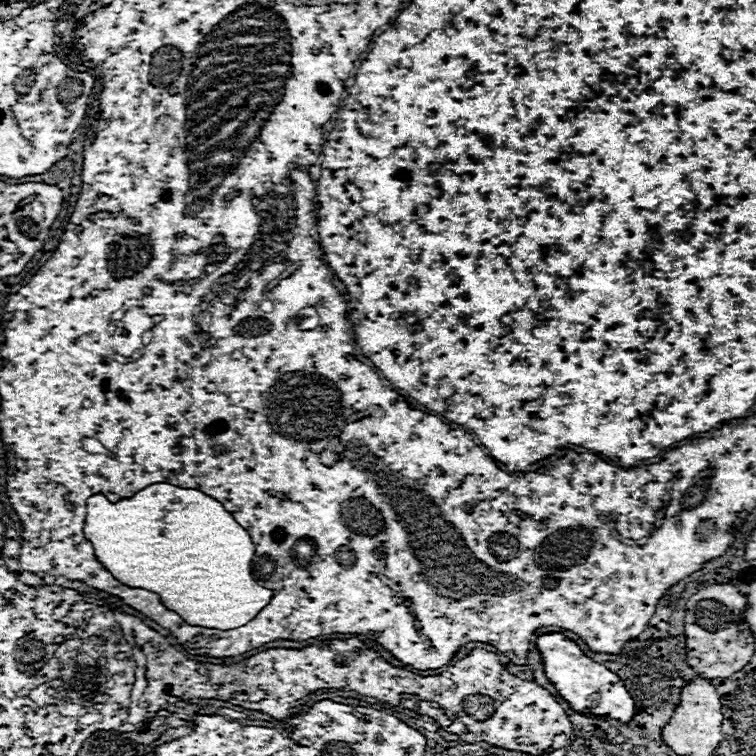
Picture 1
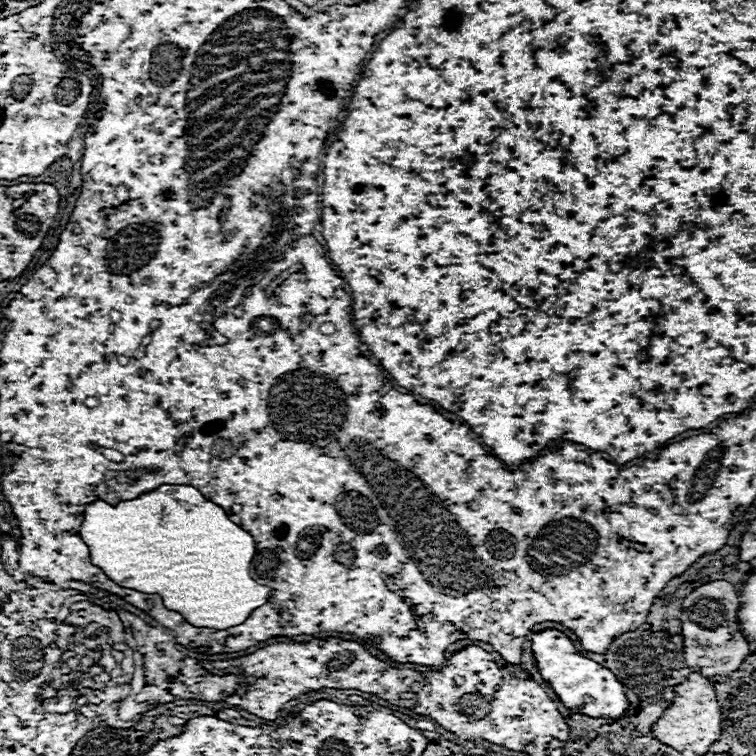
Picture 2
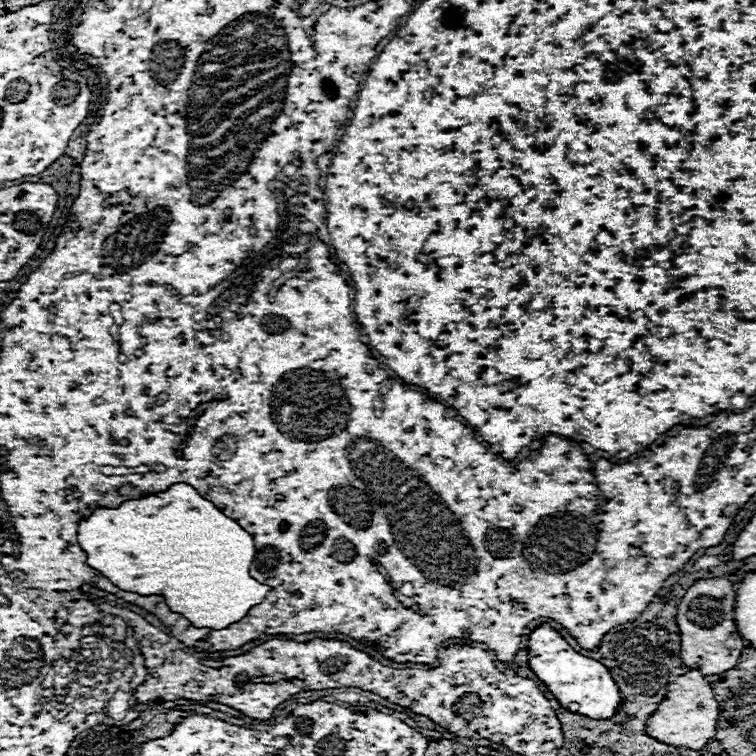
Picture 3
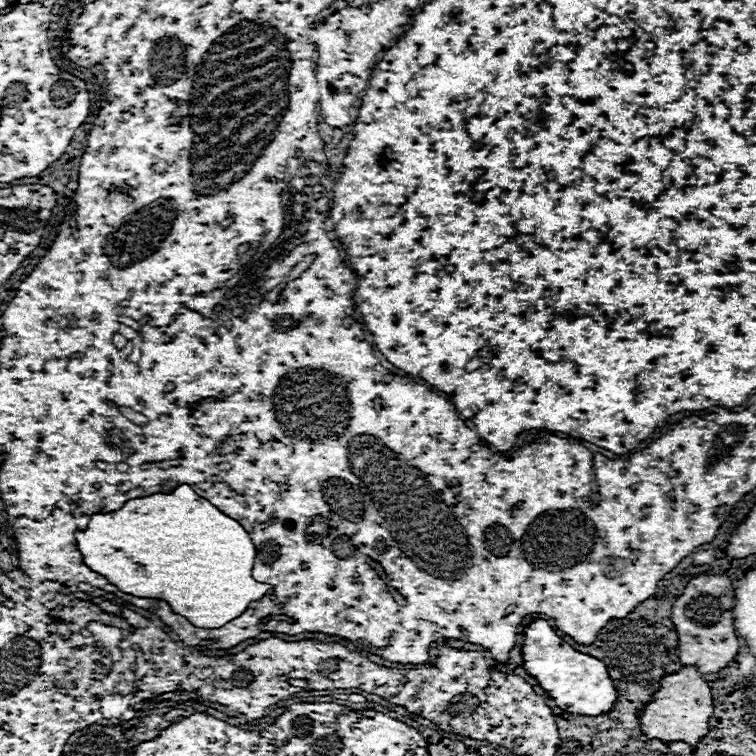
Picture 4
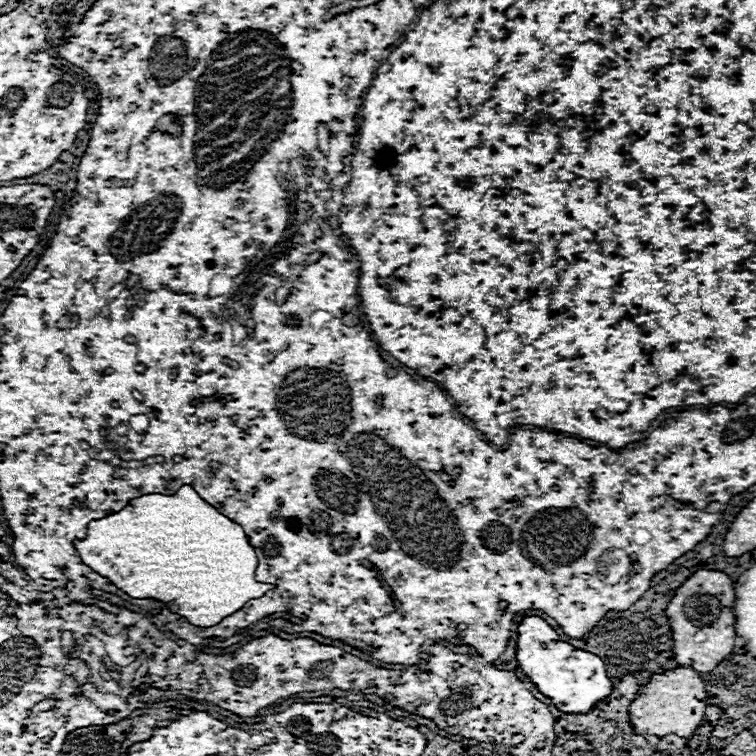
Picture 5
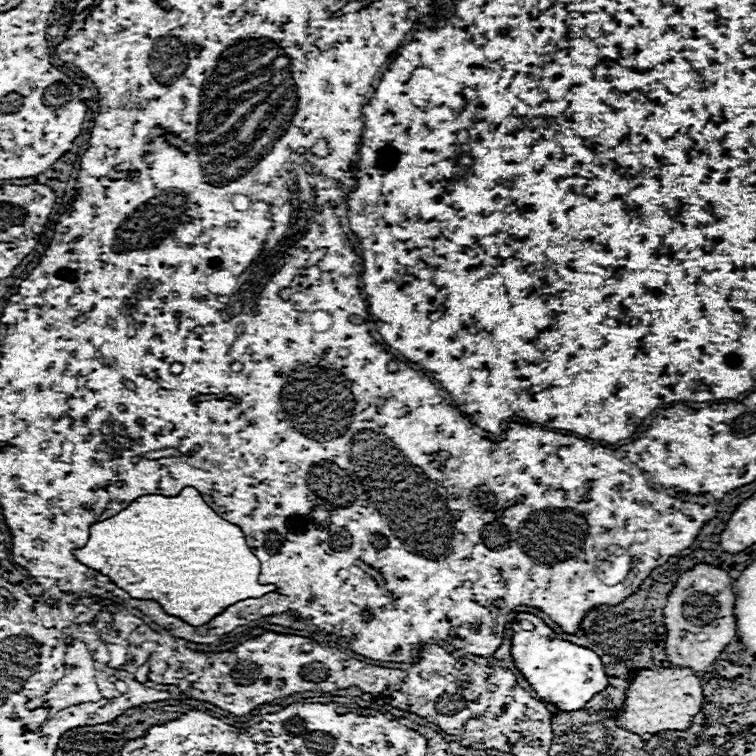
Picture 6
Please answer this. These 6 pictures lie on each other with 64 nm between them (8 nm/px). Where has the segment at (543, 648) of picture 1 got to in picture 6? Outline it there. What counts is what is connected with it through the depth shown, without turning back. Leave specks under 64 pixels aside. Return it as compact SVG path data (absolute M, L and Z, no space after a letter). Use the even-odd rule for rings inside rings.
M528 612L516 614L516 622L512 622L512 650L510 652L512 652L516 668L524 674L524 678L530 682L536 694L544 698L548 704L554 704L556 708L564 712L584 708L584 704L592 700L594 694L602 692L608 686L604 664L596 652L558 638L556 632L548 628L534 614L528 614ZM522 620L528 620L532 624L532 630L524 630L520 626Z

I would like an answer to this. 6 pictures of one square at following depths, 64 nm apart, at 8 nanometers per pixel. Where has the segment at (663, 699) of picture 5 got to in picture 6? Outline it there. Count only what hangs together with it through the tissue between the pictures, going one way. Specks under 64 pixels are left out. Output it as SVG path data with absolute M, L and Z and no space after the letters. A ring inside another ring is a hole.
M656 668L638 670L634 680L628 684L624 708L616 714L616 724L634 734L658 734L662 730L686 730L692 716L702 708L700 678L688 668Z

